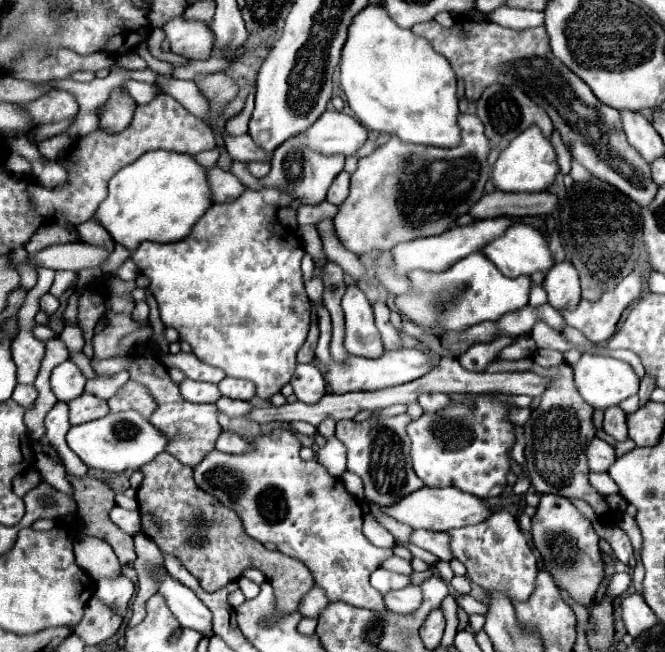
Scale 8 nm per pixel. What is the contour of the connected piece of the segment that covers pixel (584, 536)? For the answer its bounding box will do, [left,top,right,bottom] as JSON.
[532,494,604,606]

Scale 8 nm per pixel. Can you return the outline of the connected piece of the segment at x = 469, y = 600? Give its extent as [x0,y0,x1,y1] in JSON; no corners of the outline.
[454,596,488,614]

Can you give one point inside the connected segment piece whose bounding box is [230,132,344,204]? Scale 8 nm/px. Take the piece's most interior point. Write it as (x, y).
(305, 174)

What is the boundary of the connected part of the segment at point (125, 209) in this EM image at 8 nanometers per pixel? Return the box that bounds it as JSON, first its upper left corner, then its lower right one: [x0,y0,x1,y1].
[94,152,212,252]

